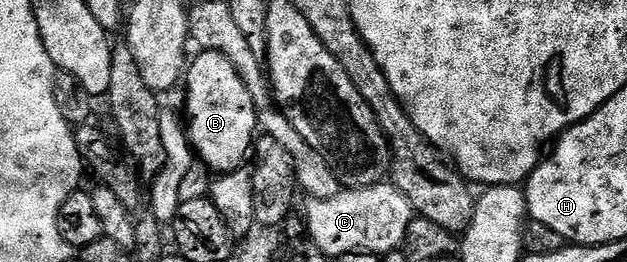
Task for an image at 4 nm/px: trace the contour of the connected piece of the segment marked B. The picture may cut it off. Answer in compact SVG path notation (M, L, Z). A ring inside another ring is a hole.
M199 50L197 54L198 56L196 56L195 59L193 56L192 62L189 64L188 70L184 76L184 88L186 87L186 117L184 113L184 119L186 123L187 121L190 122L190 129L188 128L190 144L196 152L197 158L201 160L201 162L206 163L211 172L225 173L227 171L237 171L243 166L243 164L245 164L242 162L245 161L246 154L248 154L249 151L251 154L252 148L255 146L256 136L259 134L260 131L258 125L258 110L254 107L254 102L252 101L252 97L250 96L250 91L246 88L245 81L242 80L242 74L238 72L238 70L236 69L236 65L230 60L229 57L227 57L227 55L222 55L219 51L204 50Z

